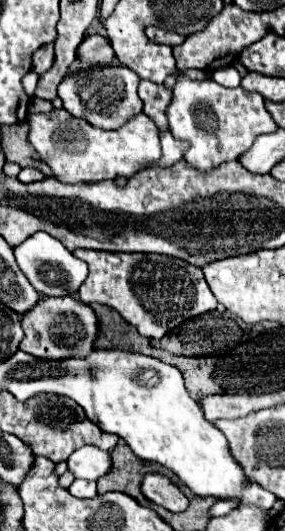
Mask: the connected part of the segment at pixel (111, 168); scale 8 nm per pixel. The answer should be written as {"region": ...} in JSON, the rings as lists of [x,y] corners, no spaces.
{"region":[[[54,109],[50,113],[28,115],[30,143],[40,153],[42,161],[50,165],[54,177],[62,183],[100,183],[116,177],[132,177],[146,165],[160,159],[158,127],[144,113],[130,119],[126,125],[114,131],[102,131],[84,119],[72,117],[66,109]]]}

